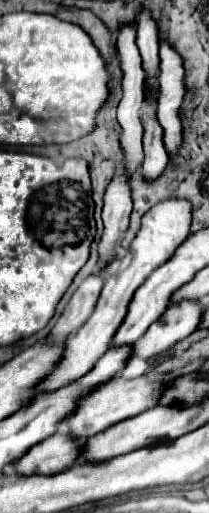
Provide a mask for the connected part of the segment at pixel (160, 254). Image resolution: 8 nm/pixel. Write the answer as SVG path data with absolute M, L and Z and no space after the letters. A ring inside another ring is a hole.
M172 199L172 201L162 201L160 205L154 205L142 217L142 227L140 227L130 251L124 255L120 265L116 265L116 269L110 273L92 317L86 321L84 327L80 327L76 331L76 337L72 337L72 341L68 341L68 345L64 347L64 353L62 353L60 361L54 365L52 373L48 373L44 377L44 381L40 381L36 385L36 389L32 391L30 399L24 405L30 405L32 399L36 399L42 393L52 393L54 389L60 389L60 387L84 377L84 373L88 373L88 369L92 369L92 365L110 349L112 333L116 333L116 329L120 327L120 321L124 319L124 313L128 311L128 303L132 301L136 289L146 281L146 277L156 267L164 265L174 255L174 251L182 245L182 241L188 237L190 221L192 221L190 211L192 209L190 209L188 201Z

